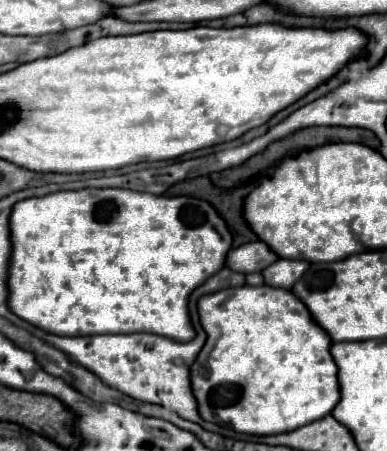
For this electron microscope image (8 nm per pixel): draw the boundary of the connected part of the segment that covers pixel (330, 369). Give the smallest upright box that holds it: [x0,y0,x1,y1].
[191,285,339,435]

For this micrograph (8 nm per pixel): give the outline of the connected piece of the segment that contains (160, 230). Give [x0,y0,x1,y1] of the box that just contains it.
[7,189,231,341]

